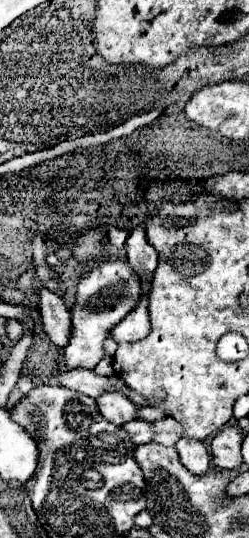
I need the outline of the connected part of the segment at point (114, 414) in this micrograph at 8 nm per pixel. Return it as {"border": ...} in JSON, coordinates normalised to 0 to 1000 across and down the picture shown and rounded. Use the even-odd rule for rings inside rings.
{"border":[[[426,729],[386,743],[394,762],[418,777],[458,784],[466,792],[498,792],[522,781],[546,781],[554,755],[538,755],[498,732],[482,729]]]}

